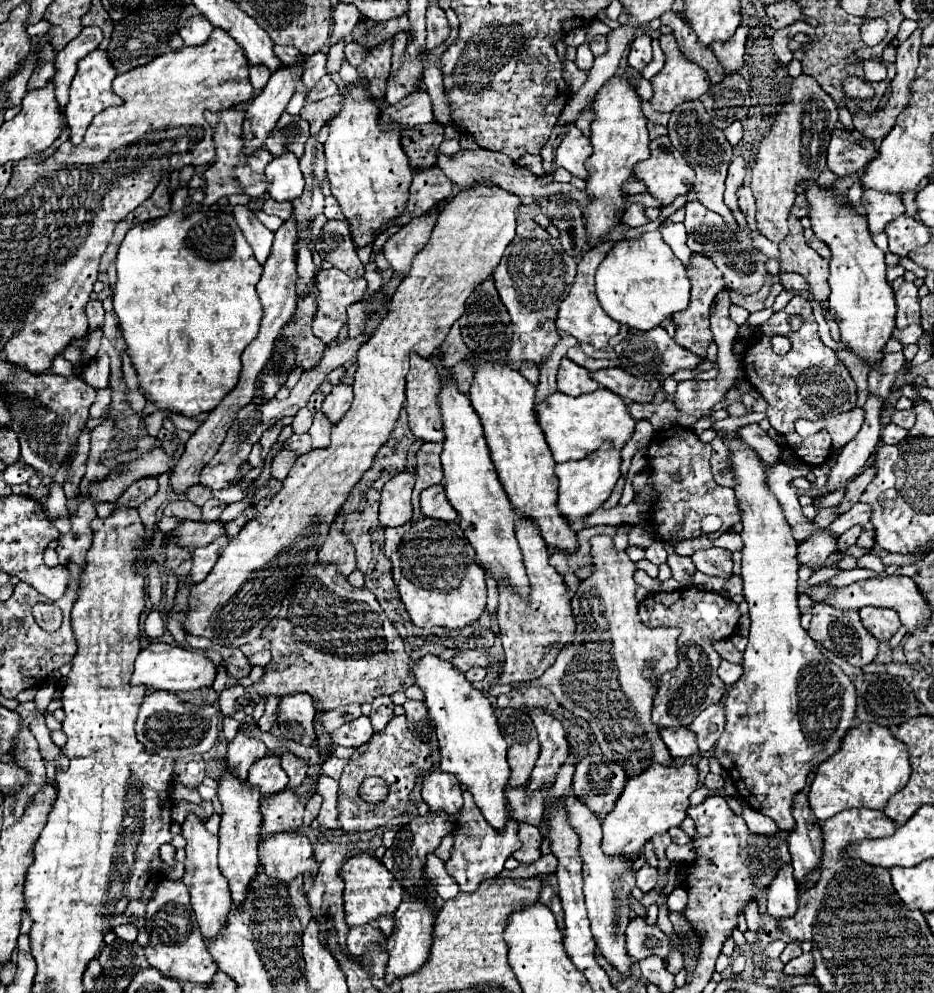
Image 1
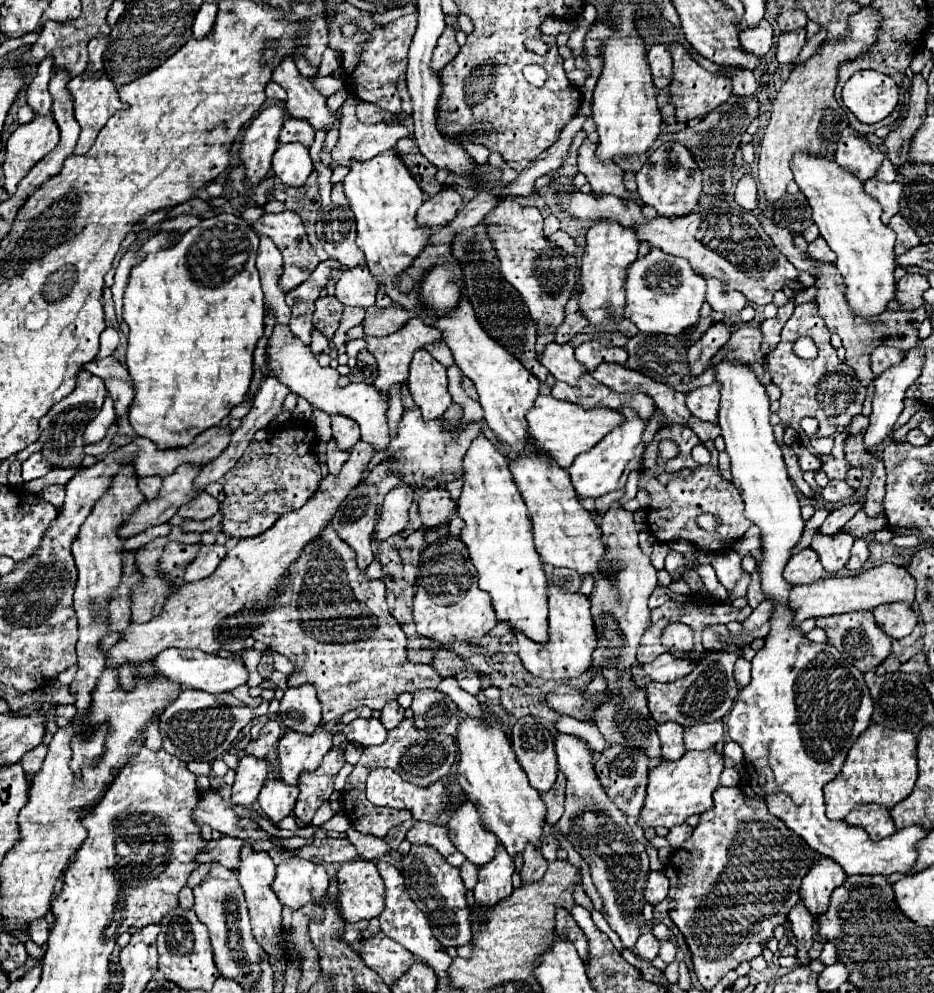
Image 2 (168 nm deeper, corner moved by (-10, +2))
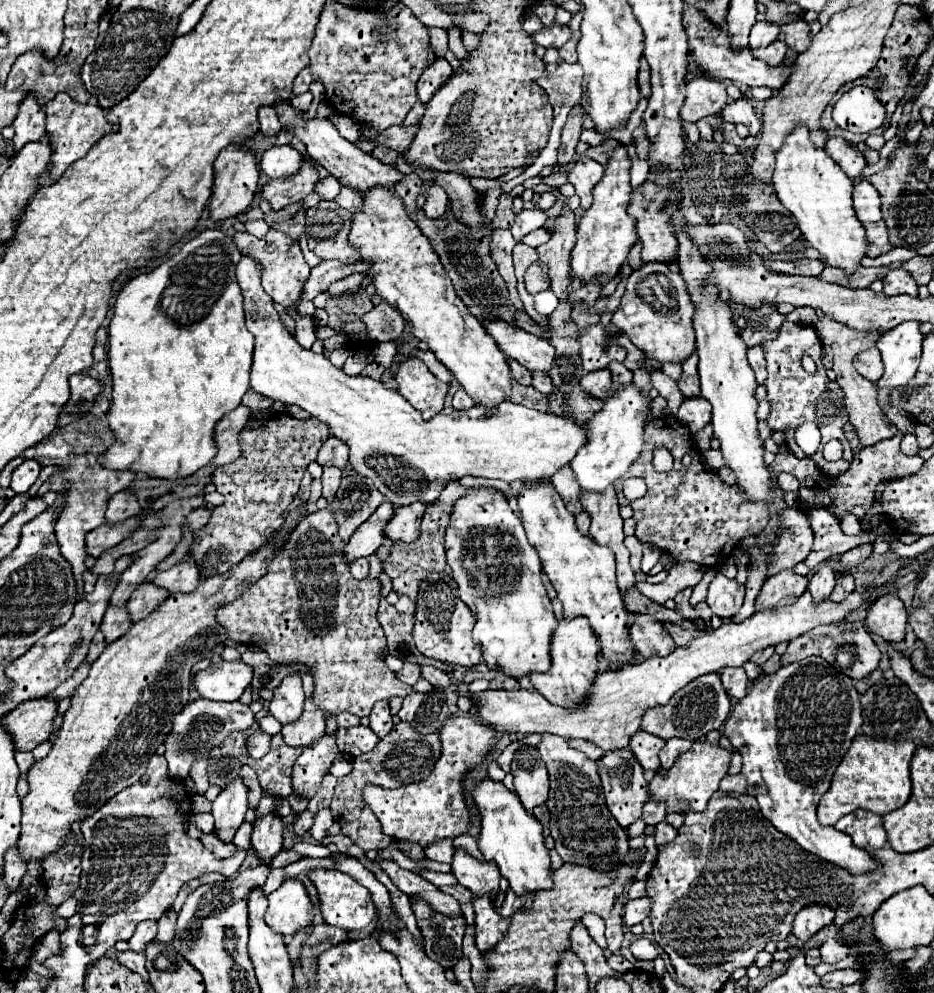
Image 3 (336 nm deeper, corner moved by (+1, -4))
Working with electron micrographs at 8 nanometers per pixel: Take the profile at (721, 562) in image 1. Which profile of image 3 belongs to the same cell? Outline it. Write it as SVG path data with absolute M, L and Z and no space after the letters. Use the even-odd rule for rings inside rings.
M718 572L708 588L706 602L716 616L730 618L744 604L744 592L740 592L740 584L736 580L730 580Z

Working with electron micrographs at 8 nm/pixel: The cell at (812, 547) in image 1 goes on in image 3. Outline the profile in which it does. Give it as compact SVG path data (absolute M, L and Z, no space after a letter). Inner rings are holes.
M784 570L780 574L770 576L758 598L756 598L756 610L772 610L778 606L788 606L792 604L802 592L806 592L808 580L804 576L794 574L792 570Z

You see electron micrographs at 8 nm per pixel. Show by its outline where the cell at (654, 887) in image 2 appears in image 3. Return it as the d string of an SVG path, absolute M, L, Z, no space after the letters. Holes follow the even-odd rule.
M638 898L638 900L628 900L624 906L624 926L634 926L640 924L648 914L650 914L650 900L648 898Z

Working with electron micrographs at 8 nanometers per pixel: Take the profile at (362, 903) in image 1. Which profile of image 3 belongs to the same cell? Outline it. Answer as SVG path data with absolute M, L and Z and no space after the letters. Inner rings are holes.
M320 868L320 870L312 870L308 874L308 878L316 886L318 900L320 900L320 912L322 912L322 918L326 920L326 924L332 924L332 926L338 926L338 928L350 932L350 930L366 928L372 922L376 908L374 908L374 902L370 900L370 892L368 892L368 888L358 884L352 876L346 876L340 870L322 870Z

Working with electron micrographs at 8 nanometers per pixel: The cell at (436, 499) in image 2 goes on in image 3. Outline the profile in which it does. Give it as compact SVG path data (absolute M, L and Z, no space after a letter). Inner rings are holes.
M414 502L410 506L400 506L384 528L384 536L394 542L414 542L420 536L420 522L426 504Z

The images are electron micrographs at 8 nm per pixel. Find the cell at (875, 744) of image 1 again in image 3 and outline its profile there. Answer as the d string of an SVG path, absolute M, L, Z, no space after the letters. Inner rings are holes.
M856 736L854 744L842 758L830 790L822 796L818 804L818 820L824 826L834 826L842 816L864 808L874 814L888 814L898 806L904 806L912 792L910 782L910 762L916 752L916 742L882 742L868 736Z

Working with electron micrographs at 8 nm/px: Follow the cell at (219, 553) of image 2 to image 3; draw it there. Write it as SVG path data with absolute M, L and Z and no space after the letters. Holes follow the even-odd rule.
M180 562L166 572L158 572L154 584L158 584L158 588L168 588L170 594L192 592L200 584L198 566L194 562Z

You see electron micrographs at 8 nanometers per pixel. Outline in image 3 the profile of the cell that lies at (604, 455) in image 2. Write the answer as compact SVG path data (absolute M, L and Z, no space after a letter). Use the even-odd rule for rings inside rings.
M636 384L620 386L610 398L604 400L600 412L586 424L586 444L578 450L574 460L570 462L580 488L602 492L608 484L616 482L628 466L638 458L644 444L644 422L648 414L648 398Z

